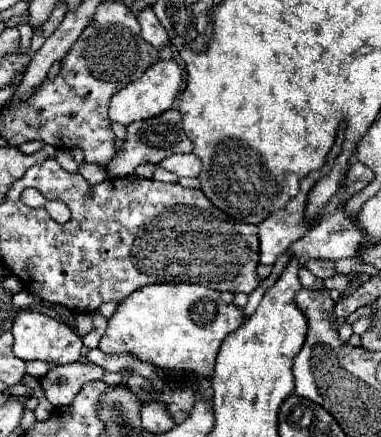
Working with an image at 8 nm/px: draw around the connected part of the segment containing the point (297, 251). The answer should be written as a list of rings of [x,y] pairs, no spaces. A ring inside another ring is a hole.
[[[336,210],[336,212],[334,212],[332,216],[328,216],[328,218],[324,216],[320,222],[316,222],[316,224],[306,232],[306,236],[304,236],[304,238],[296,240],[296,242],[288,248],[288,252],[276,260],[272,274],[262,282],[262,286],[258,286],[258,288],[250,294],[250,300],[248,300],[246,308],[244,308],[244,314],[246,314],[246,316],[250,316],[250,314],[254,312],[254,308],[260,304],[260,300],[262,300],[264,292],[276,284],[276,280],[280,278],[282,270],[286,268],[286,264],[288,264],[292,258],[296,258],[296,260],[300,262],[300,266],[304,266],[304,264],[306,264],[308,260],[312,260],[312,258],[322,258],[322,260],[354,258],[354,256],[356,256],[356,248],[358,248],[358,244],[360,244],[362,240],[364,240],[362,230],[354,224],[354,220],[350,220],[350,218],[346,216],[346,212],[344,212],[344,210]]]

